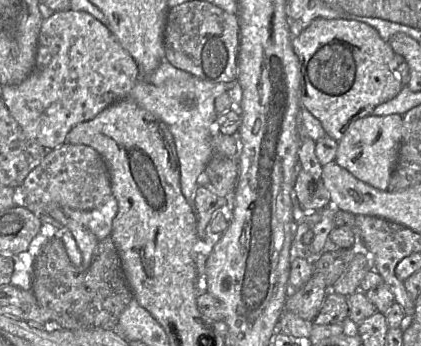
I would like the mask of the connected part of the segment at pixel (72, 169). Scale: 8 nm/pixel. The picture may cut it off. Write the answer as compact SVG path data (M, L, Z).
M66 142L46 151L41 162L25 178L22 194L27 209L38 217L49 216L49 211L54 208L69 207L90 211L112 196L108 167L102 156L92 147Z

